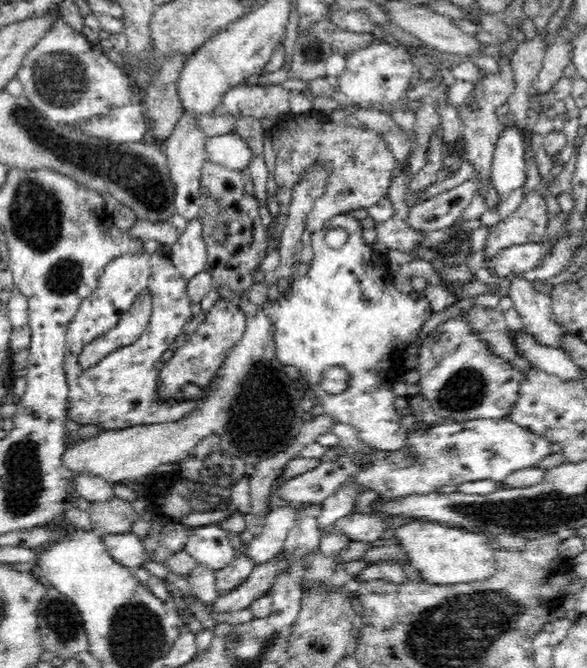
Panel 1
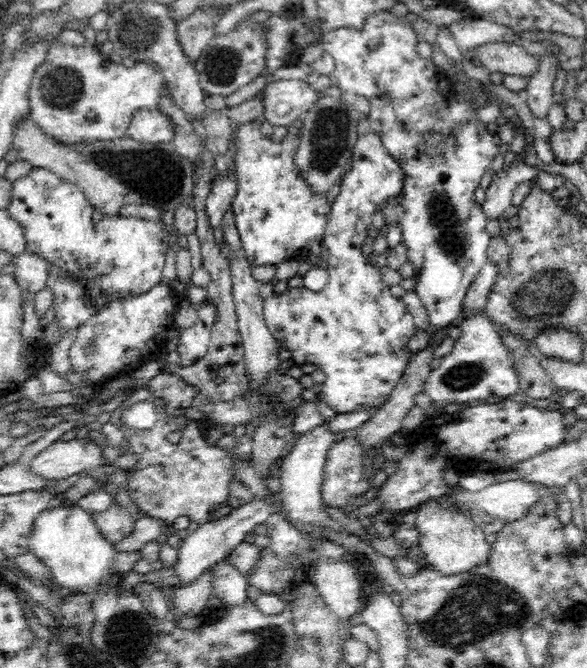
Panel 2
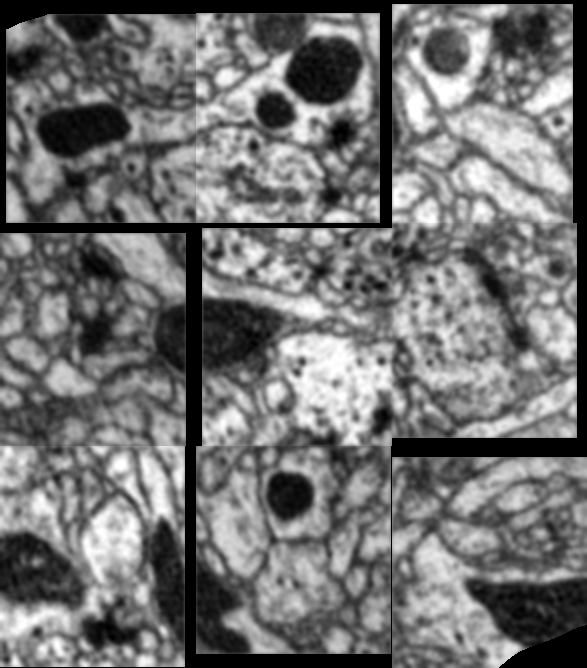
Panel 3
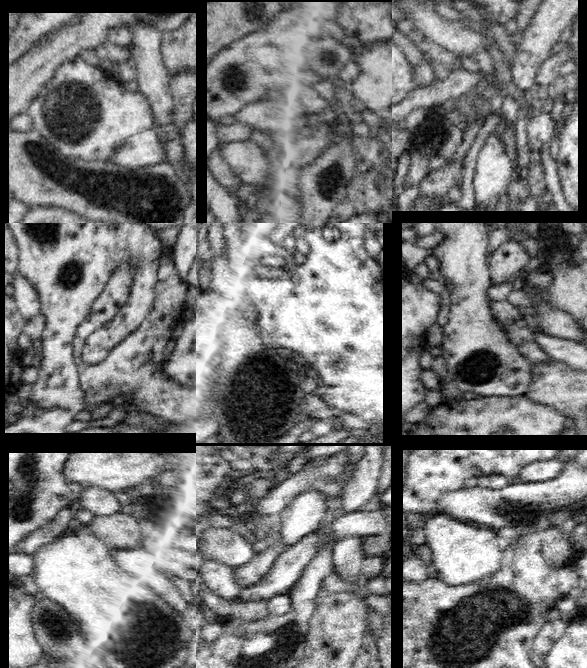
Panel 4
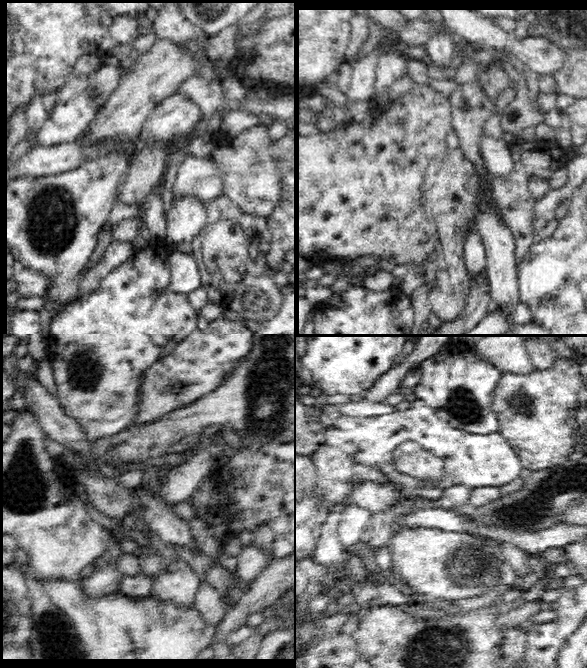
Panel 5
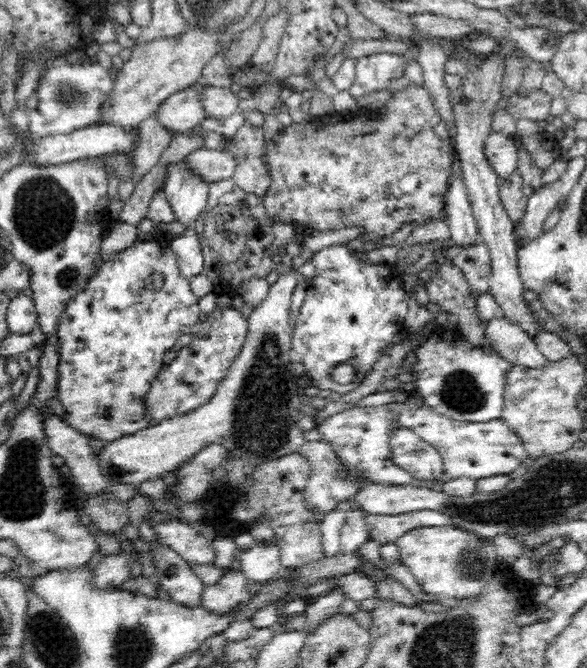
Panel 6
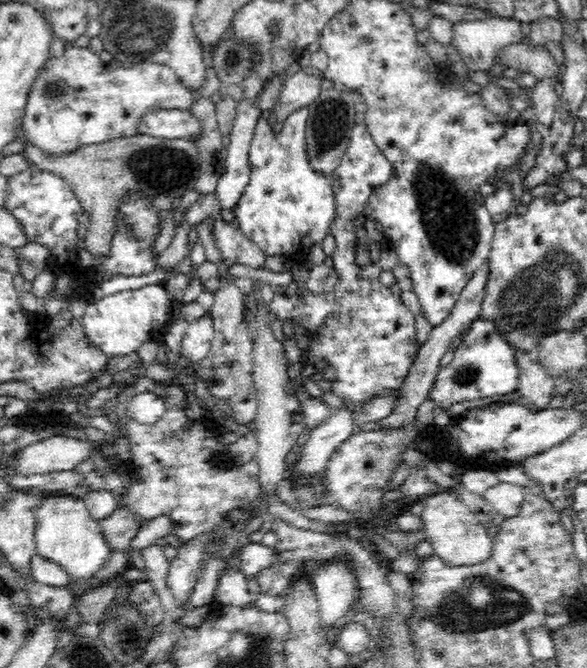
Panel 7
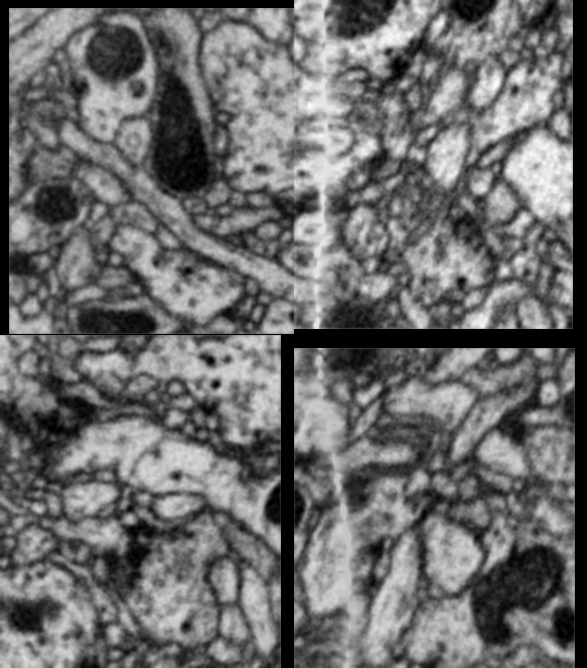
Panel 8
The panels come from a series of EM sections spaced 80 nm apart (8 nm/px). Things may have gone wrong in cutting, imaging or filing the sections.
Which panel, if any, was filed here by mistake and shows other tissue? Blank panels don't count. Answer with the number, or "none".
none

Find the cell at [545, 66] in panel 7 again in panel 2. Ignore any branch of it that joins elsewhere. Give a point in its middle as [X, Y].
[511, 59]

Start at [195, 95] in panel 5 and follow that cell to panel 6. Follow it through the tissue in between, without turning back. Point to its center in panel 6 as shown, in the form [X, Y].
[219, 103]

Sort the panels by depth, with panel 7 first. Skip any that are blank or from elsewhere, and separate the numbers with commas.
7, 2, 8, 4, 1, 3, 6, 5

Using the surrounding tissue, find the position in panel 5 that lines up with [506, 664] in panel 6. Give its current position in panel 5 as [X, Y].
[513, 661]

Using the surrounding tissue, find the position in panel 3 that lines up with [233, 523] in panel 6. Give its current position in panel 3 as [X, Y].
[85, 340]

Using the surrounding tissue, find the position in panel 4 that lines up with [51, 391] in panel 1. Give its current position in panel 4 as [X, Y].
[60, 382]

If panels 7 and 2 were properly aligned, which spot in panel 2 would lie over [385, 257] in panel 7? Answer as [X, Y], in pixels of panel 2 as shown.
[385, 259]

